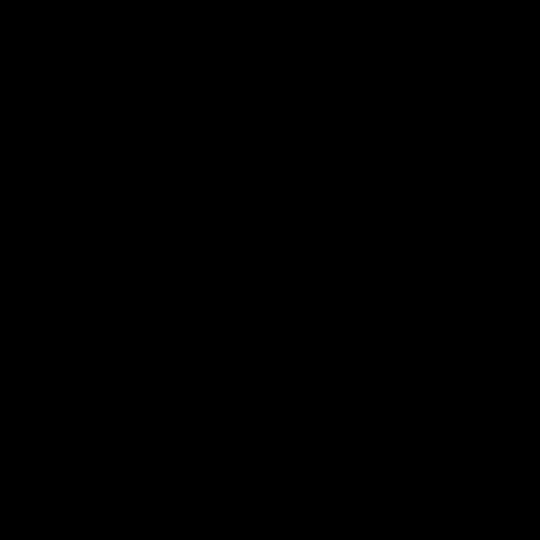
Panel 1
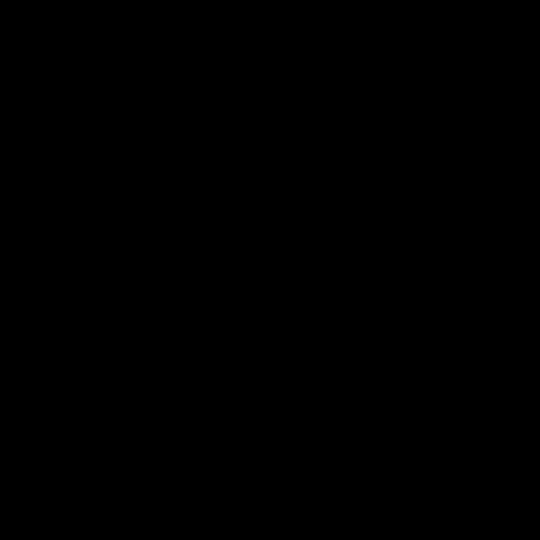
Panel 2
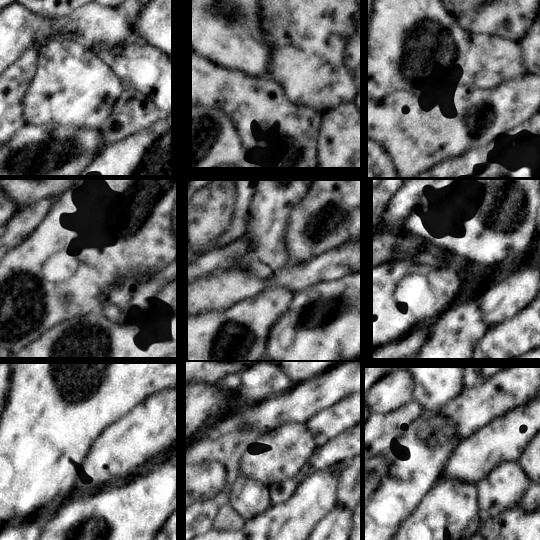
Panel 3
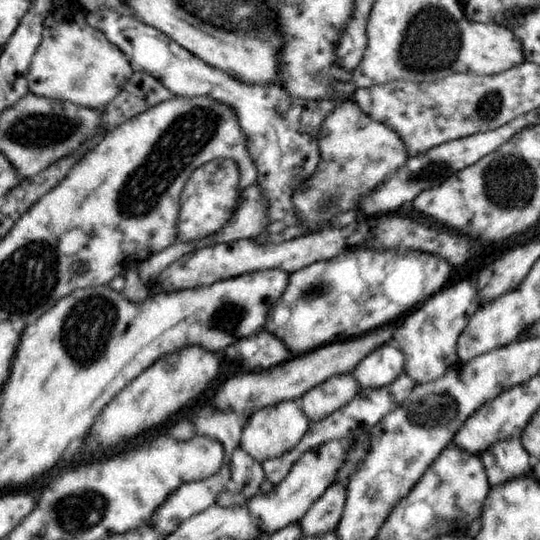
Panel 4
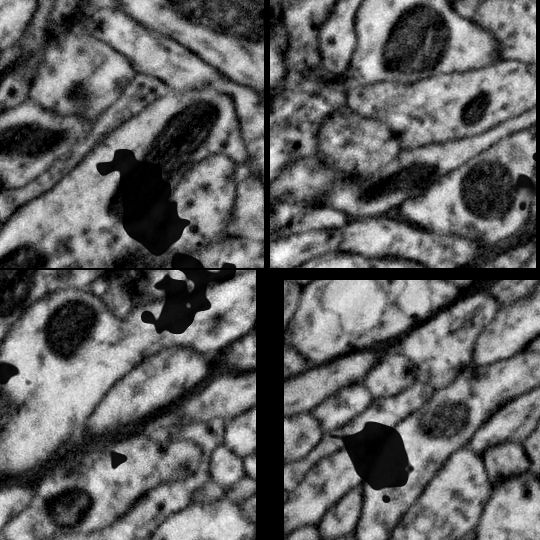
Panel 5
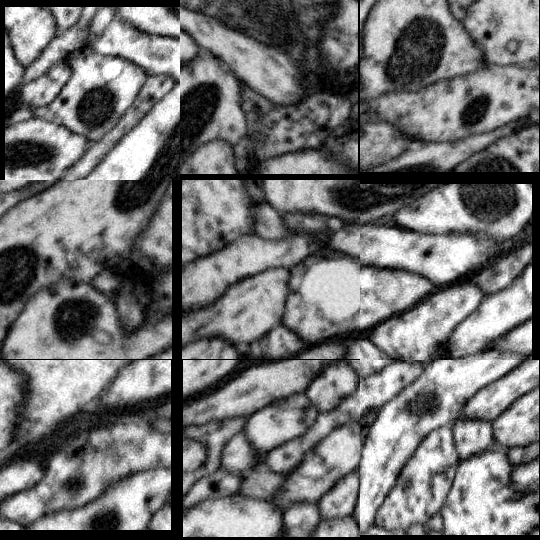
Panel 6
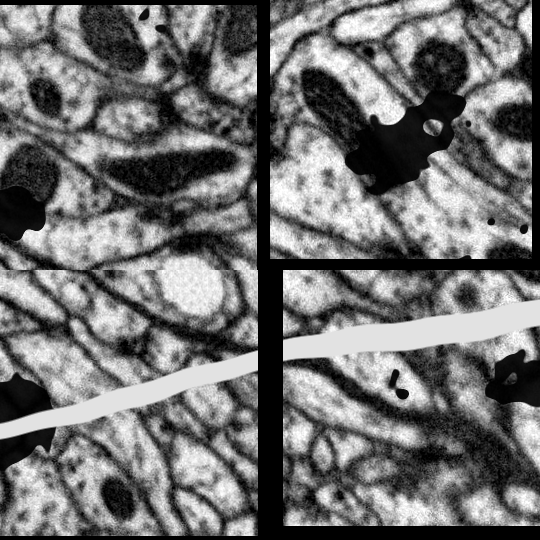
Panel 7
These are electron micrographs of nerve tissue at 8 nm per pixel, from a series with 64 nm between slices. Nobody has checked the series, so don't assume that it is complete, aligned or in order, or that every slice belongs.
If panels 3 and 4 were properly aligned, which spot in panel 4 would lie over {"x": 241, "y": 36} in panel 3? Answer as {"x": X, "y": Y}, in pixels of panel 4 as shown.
{"x": 236, "y": 34}

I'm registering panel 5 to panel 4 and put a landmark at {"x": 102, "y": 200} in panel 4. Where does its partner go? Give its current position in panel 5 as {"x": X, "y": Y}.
{"x": 92, "y": 206}

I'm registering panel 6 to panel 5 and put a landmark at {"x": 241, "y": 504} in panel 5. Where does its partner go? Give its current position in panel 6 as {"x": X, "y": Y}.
{"x": 259, "y": 498}

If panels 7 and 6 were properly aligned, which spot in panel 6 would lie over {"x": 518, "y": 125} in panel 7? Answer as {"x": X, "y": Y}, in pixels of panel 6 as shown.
{"x": 19, "y": 157}

